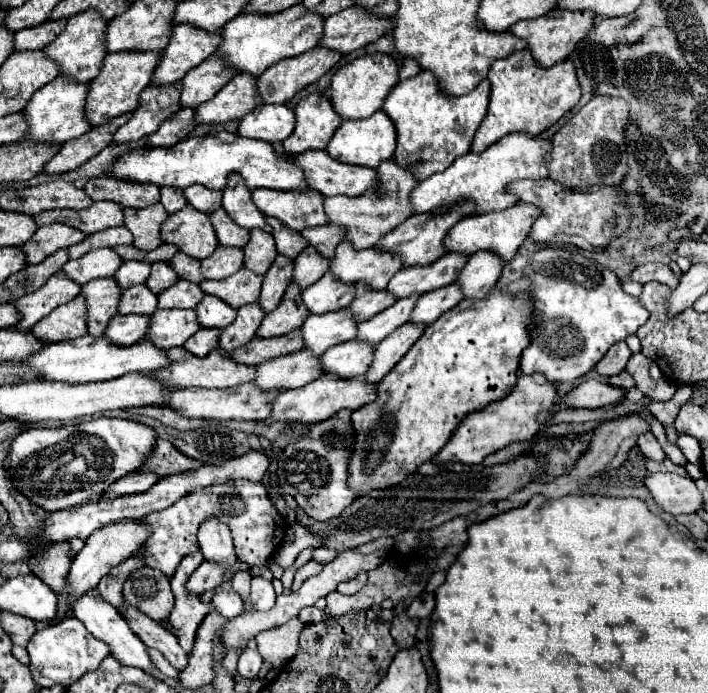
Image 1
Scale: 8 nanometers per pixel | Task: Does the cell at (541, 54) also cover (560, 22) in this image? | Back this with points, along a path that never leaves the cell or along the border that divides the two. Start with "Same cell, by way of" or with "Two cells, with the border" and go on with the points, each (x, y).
Same cell, by way of (543, 28)

